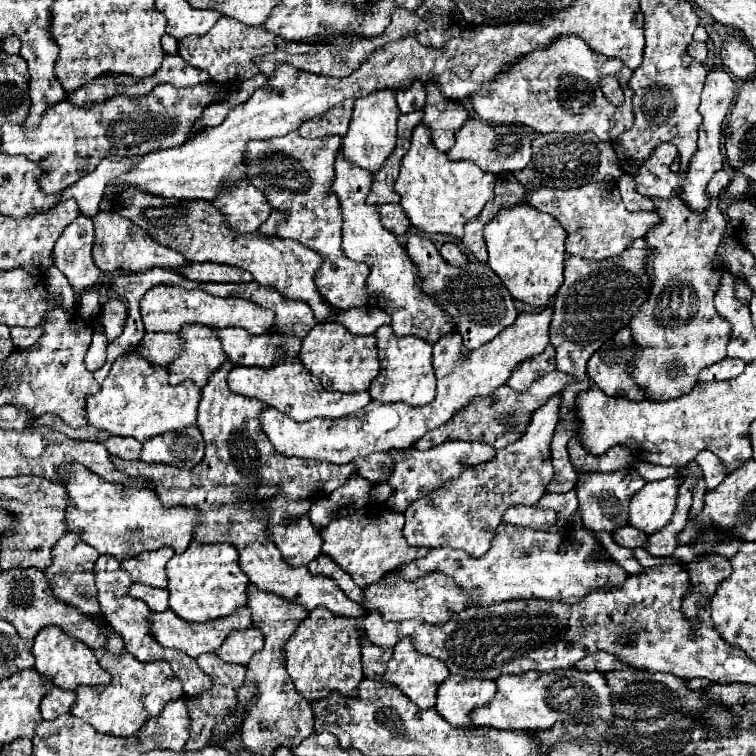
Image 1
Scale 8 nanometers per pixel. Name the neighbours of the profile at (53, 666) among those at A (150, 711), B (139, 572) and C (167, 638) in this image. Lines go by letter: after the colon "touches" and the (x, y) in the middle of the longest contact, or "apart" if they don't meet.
A: touches (104, 670)
B: apart
C: apart

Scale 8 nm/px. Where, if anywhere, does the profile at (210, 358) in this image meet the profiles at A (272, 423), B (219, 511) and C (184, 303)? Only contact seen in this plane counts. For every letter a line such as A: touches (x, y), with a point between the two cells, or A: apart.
A: apart
B: touches (214, 373)
C: touches (197, 323)

